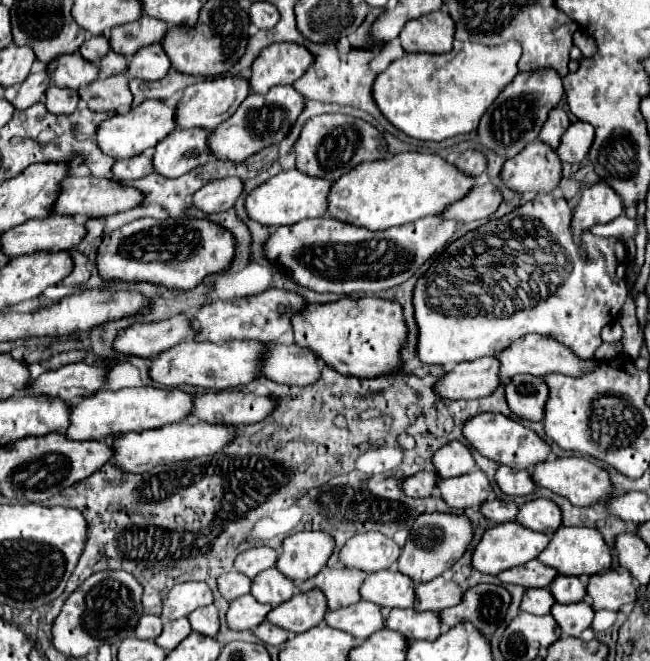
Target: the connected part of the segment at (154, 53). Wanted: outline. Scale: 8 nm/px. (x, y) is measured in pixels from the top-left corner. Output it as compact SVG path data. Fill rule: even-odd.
M153 43L149 47L143 47L129 59L129 73L143 81L159 81L163 79L171 69L171 61L165 55L161 43Z

